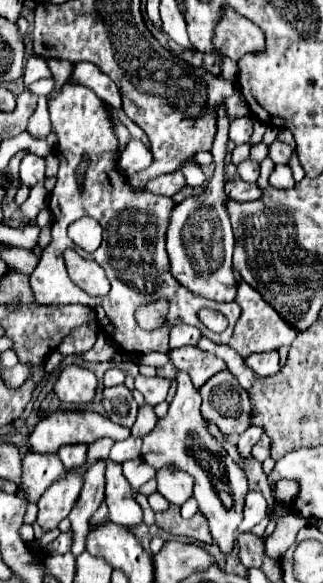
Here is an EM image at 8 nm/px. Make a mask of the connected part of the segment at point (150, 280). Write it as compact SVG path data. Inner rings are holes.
M65 83L61 91L49 99L49 113L53 129L57 131L59 143L57 143L57 157L61 161L59 173L57 173L57 185L49 197L49 209L53 213L53 241L49 247L45 247L43 257L35 271L31 273L31 289L37 303L43 305L65 305L65 303L81 303L95 311L97 321L101 329L123 349L129 353L151 353L161 351L167 353L169 343L169 327L155 329L151 333L143 331L135 319L133 311L135 307L167 297L171 301L169 307L169 325L185 323L195 325L201 335L209 337L213 343L229 343L233 335L233 327L239 319L239 305L235 301L231 303L217 303L209 301L205 297L197 297L189 293L185 287L181 287L171 275L169 275L169 259L165 251L165 231L169 223L169 209L171 199L145 193L145 191L131 191L125 177L115 167L115 153L117 153L117 137L113 135L109 113L105 109L105 103L97 99L97 95L79 83ZM83 159L89 159L87 171L85 171L85 183L77 185L77 167ZM81 217L95 217L103 227L103 243L95 253L85 253L81 247L73 245L67 237L67 227L81 219ZM61 249L75 249L81 257L97 261L103 271L107 273L107 279L111 283L111 291L105 297L93 297L87 295L77 283L71 283L71 277L67 273L67 265L63 263ZM209 307L221 311L229 319L229 327L223 333L209 331L201 319L199 309Z

